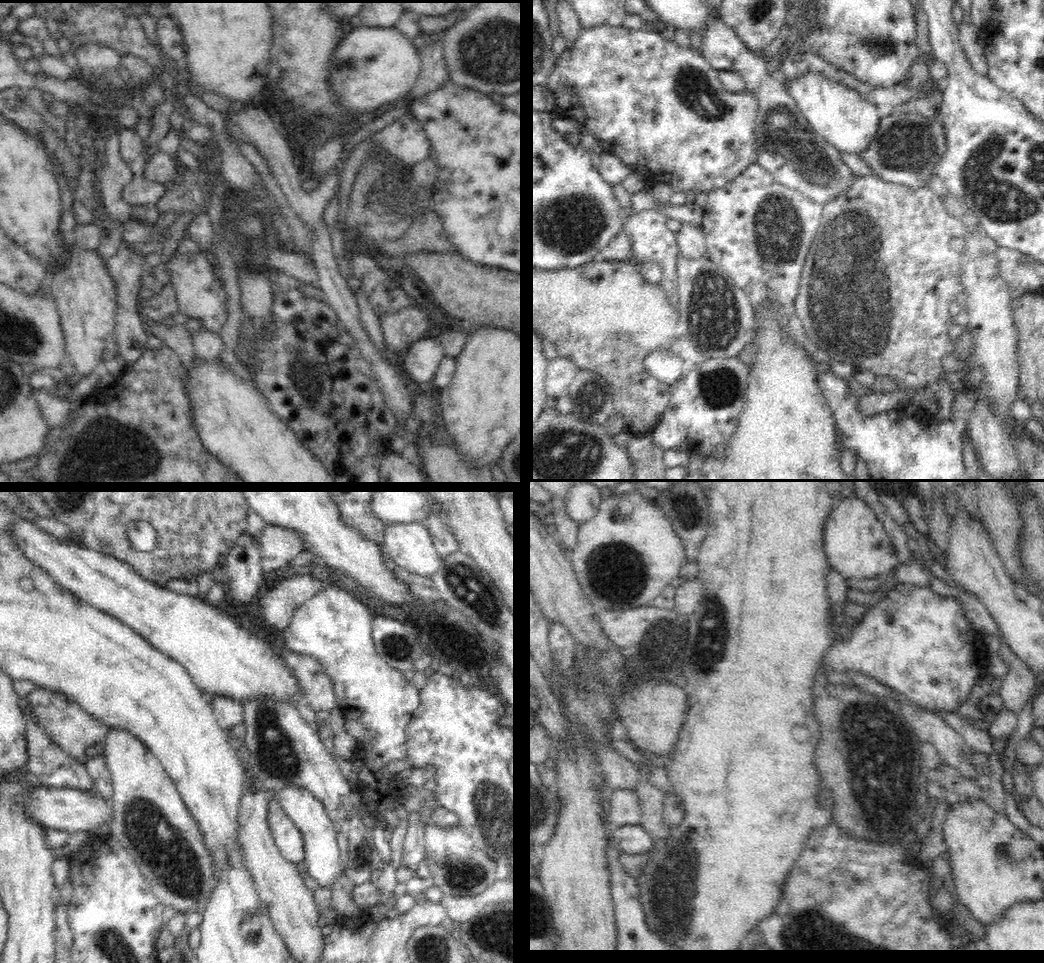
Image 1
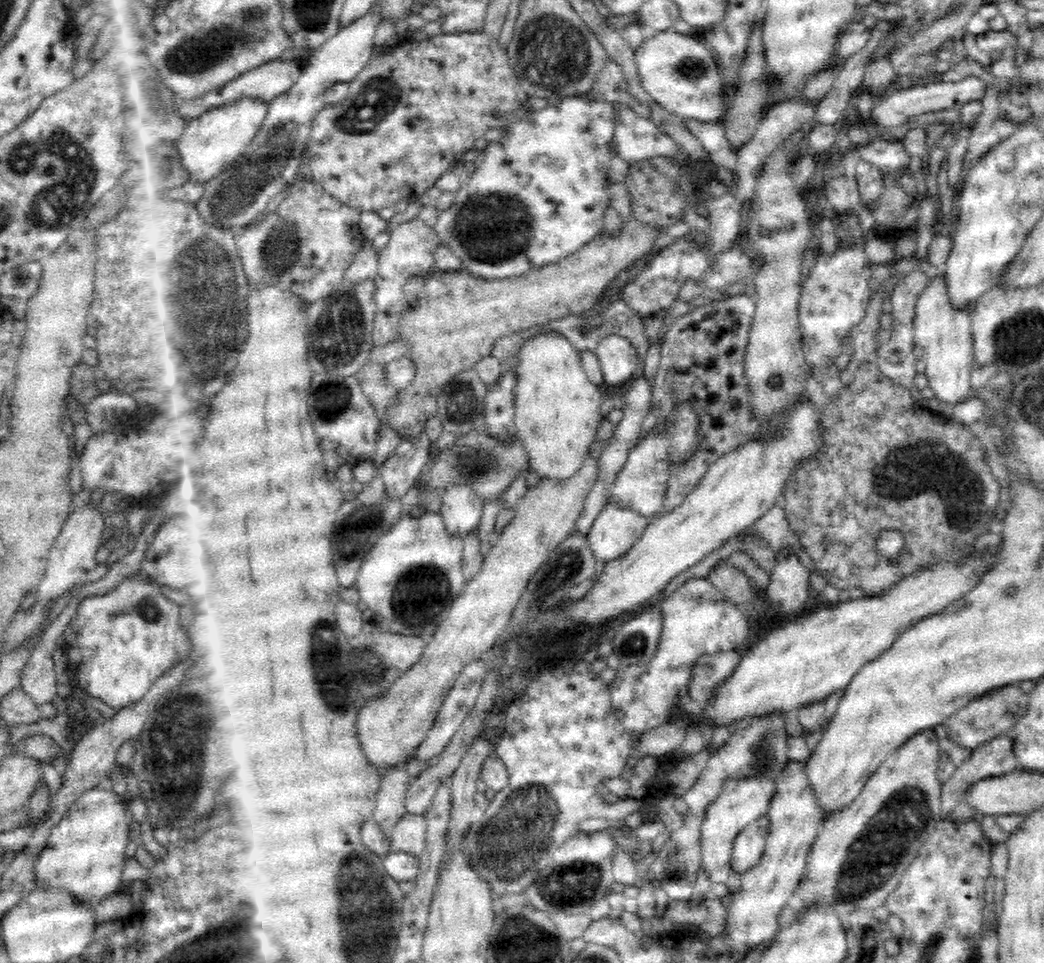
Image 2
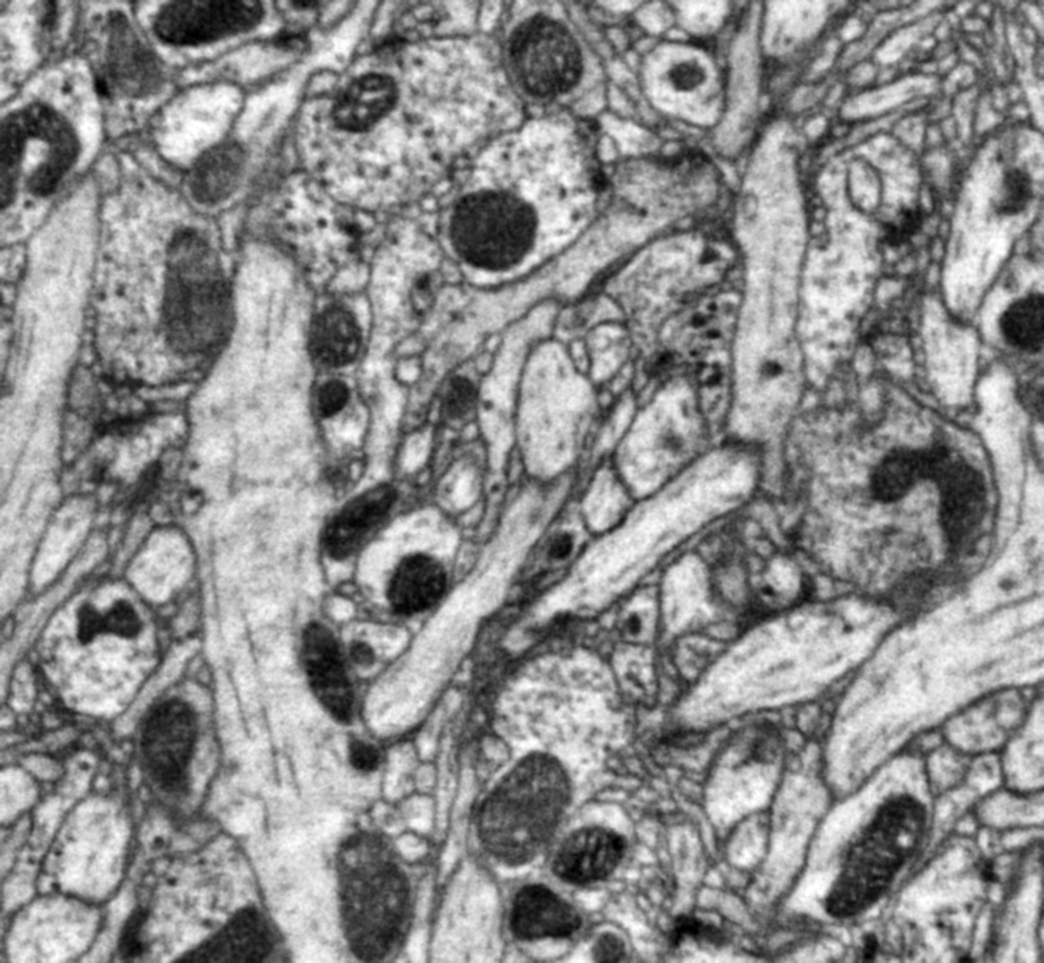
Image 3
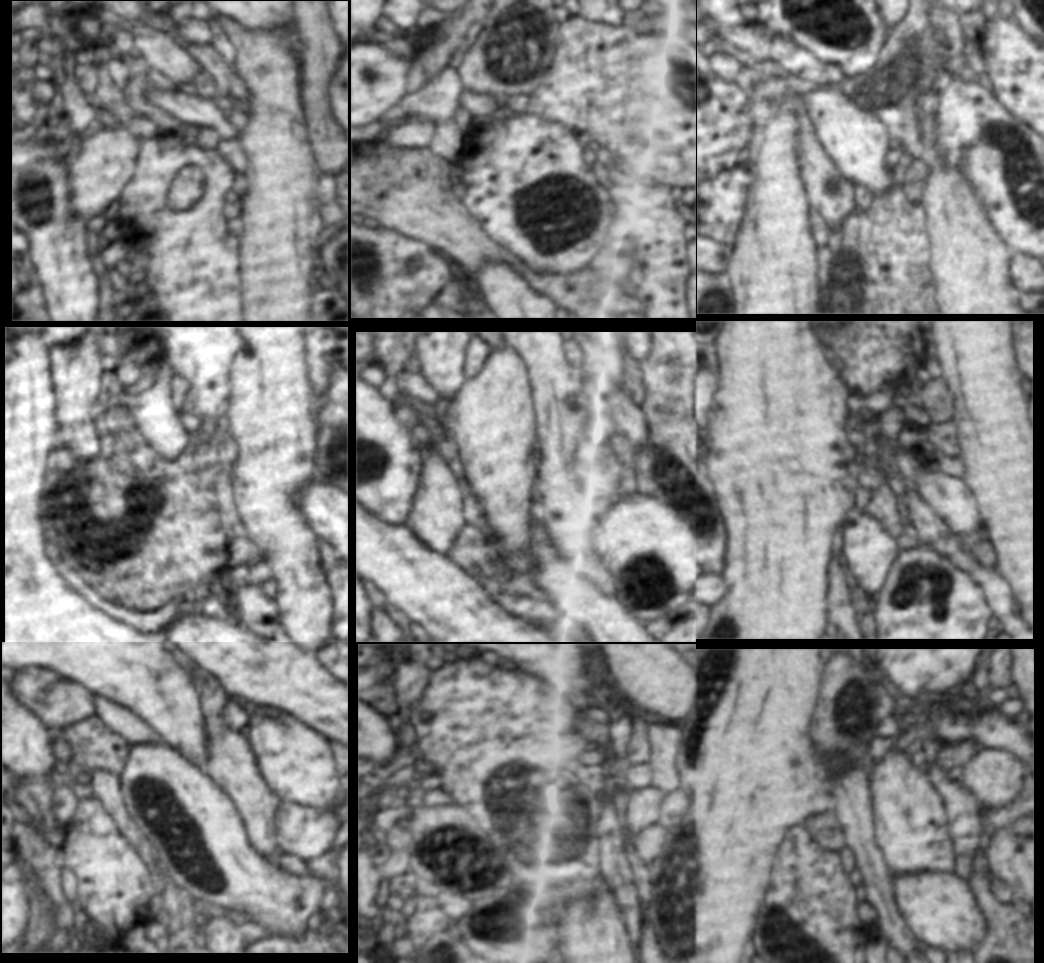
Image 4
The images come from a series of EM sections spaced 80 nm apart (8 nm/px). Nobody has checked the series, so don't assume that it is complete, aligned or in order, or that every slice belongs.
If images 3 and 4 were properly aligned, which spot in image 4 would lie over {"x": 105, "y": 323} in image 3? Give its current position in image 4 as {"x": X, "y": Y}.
{"x": 917, "y": 334}

